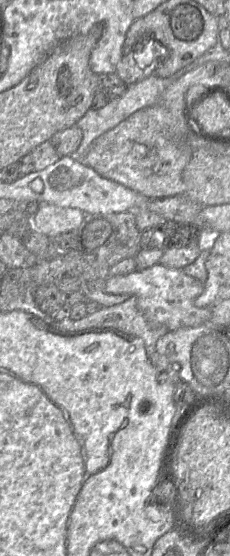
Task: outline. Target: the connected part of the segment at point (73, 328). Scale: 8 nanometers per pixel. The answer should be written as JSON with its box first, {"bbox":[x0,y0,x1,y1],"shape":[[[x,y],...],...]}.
{"bbox":[55,296,168,357],"shape":[[[135,296],[126,301],[88,314],[79,320],[55,321],[55,327],[64,332],[76,332],[92,327],[112,327],[144,341],[147,357],[156,351],[157,340],[168,332],[165,326],[152,328],[137,308]]]}

